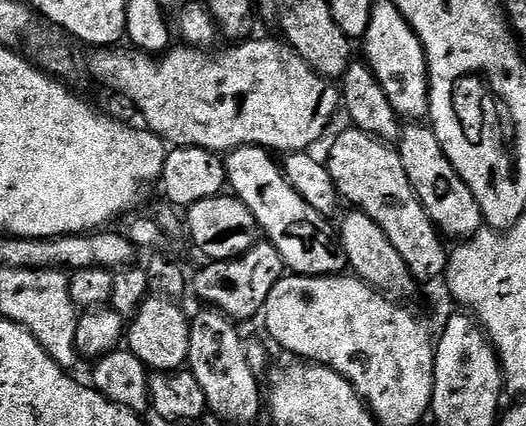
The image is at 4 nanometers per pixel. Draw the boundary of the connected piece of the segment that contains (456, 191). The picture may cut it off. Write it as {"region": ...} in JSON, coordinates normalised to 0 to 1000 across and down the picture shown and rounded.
{"region":[[[798,284],[778,286],[760,310],[757,352],[764,369],[764,397],[772,397],[772,415],[779,415],[779,434],[823,528],[854,563],[867,561],[859,566],[888,566],[914,549],[922,531],[916,491],[909,491],[909,472],[901,472],[894,434],[871,415],[863,387],[856,387],[856,369],[840,359],[840,340],[819,296]]]}

